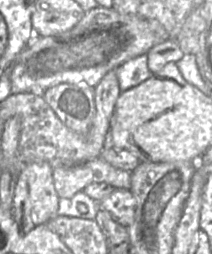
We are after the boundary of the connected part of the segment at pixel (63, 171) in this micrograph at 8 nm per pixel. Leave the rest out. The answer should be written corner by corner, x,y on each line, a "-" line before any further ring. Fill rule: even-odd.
96,158
73,167
57,167
53,171
53,183
59,198
71,198
91,183
108,183
117,189
130,190
131,172
113,167
101,158

